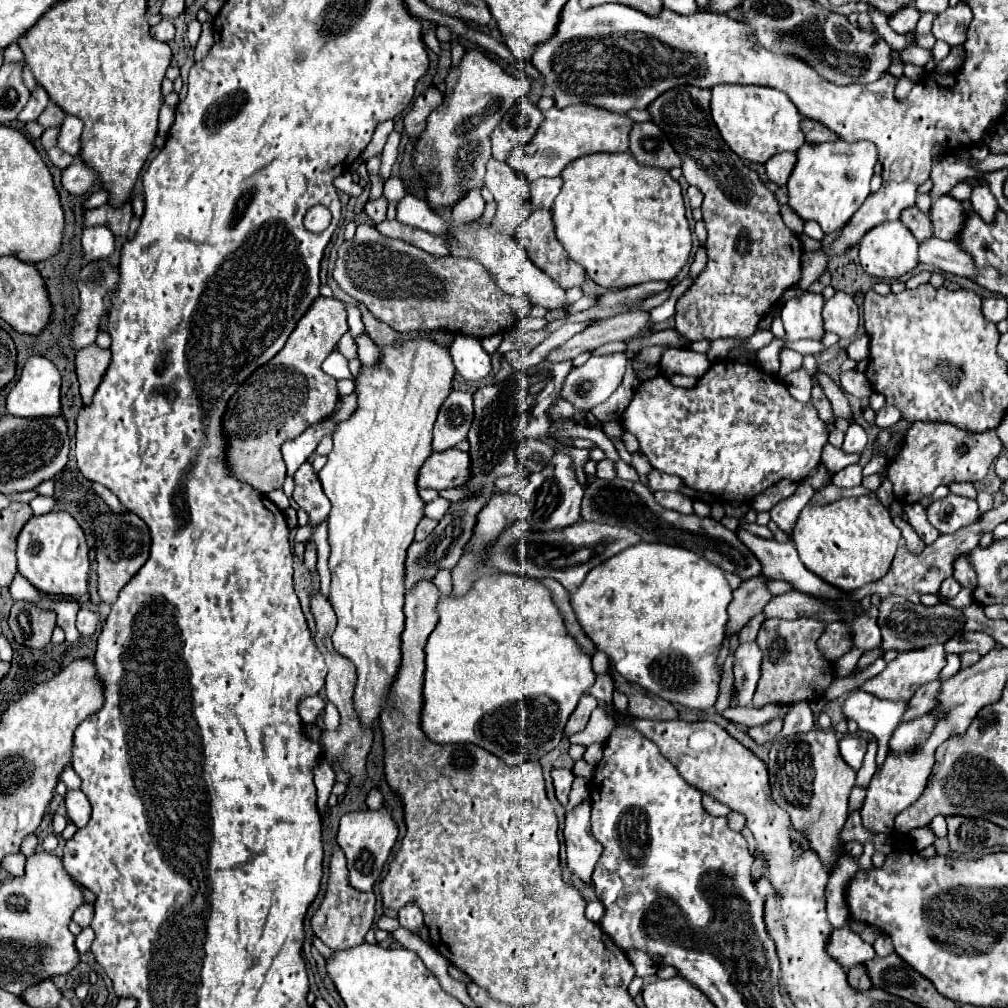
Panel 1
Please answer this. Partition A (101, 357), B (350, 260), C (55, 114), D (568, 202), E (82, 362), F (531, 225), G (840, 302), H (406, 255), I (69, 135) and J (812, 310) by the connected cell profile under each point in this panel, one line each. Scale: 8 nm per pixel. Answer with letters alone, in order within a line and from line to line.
A E
B H
C
D
F
G
I
J

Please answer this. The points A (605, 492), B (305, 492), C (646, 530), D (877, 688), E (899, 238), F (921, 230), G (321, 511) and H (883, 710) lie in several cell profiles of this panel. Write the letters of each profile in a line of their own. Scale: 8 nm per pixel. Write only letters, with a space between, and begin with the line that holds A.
A C
B G
D
E
F
H

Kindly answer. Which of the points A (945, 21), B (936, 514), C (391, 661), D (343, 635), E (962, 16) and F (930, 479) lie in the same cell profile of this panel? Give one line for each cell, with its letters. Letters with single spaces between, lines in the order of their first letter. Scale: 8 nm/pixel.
A E
B
C D
F

